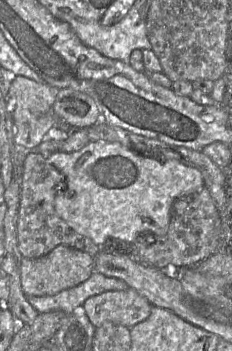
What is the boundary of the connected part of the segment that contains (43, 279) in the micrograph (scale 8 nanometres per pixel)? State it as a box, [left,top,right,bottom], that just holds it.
[20,245,95,296]

